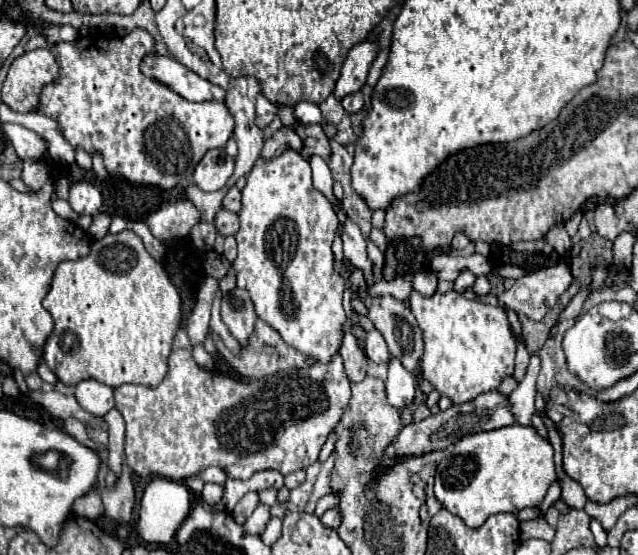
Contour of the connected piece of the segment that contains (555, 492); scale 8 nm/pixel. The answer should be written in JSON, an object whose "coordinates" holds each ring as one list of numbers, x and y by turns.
{"coordinates":[[554,481,550,487,548,487,548,493,546,493,546,497,544,497,544,501,542,501,542,505,538,507,542,513,546,513,546,509,554,503,554,501,558,501,560,499,560,483,558,481]]}

